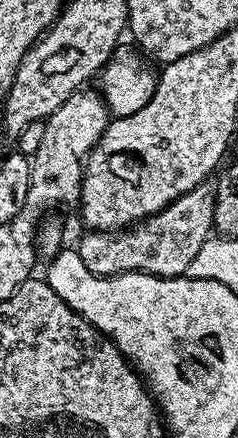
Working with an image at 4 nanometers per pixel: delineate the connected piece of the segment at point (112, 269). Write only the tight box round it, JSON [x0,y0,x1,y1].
[77,182,215,279]

